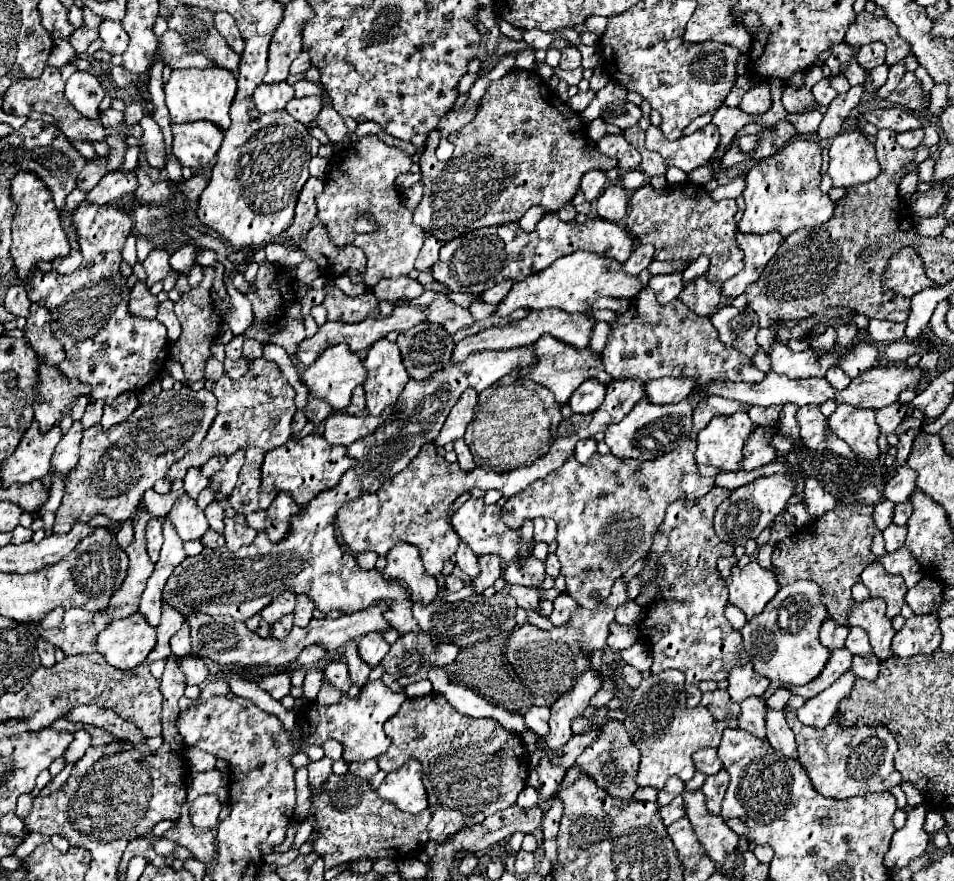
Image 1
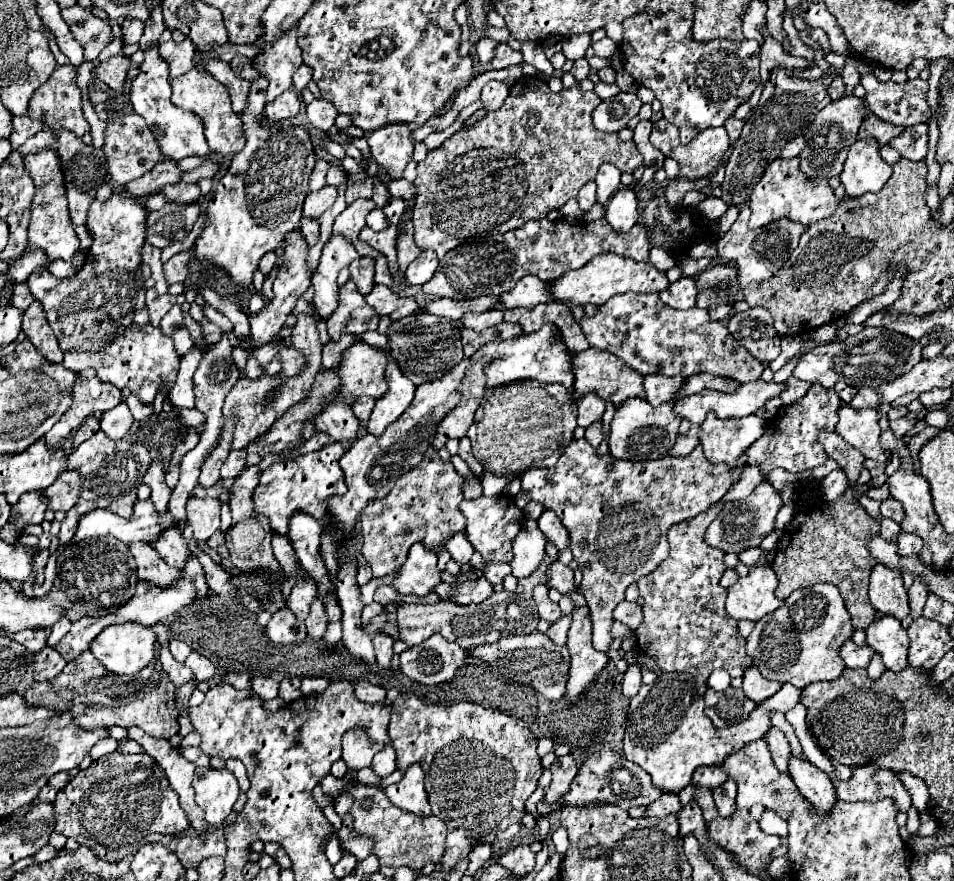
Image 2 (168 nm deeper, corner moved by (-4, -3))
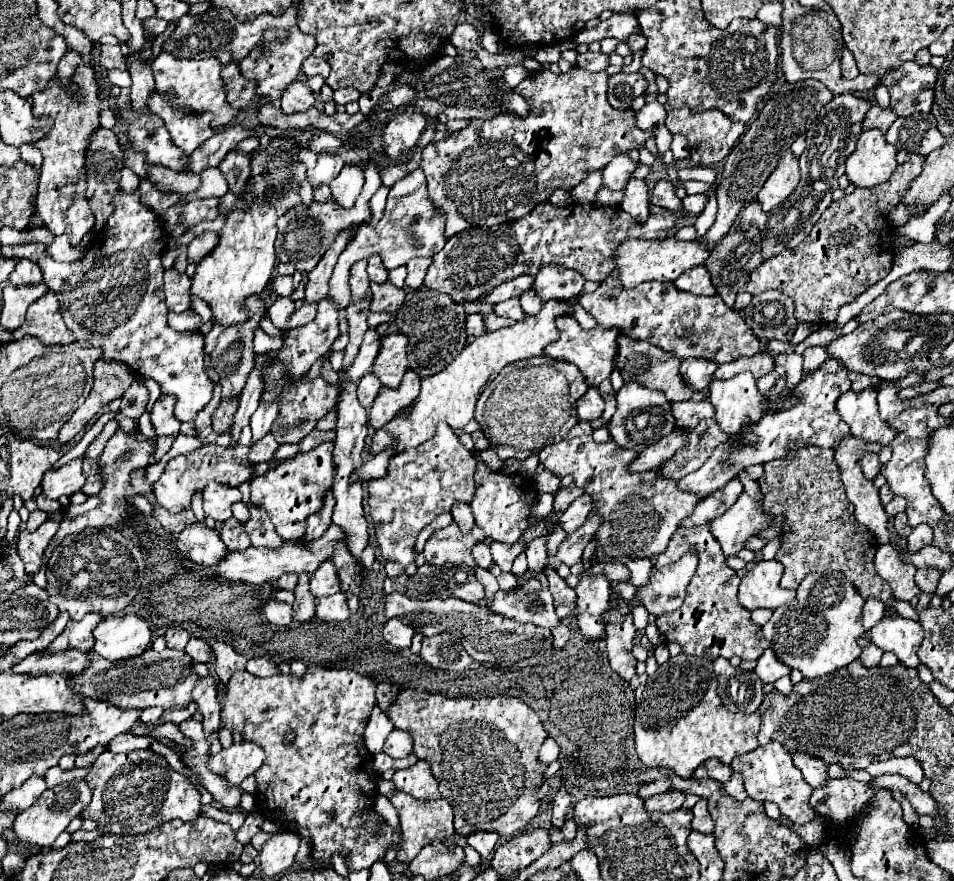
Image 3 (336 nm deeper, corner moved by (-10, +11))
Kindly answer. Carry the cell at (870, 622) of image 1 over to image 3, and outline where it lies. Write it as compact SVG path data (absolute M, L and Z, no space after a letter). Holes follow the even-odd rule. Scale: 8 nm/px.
M900 615L884 617L880 623L876 623L870 629L870 637L884 651L892 651L906 667L920 665L918 649L924 637L920 623L912 619L904 619Z

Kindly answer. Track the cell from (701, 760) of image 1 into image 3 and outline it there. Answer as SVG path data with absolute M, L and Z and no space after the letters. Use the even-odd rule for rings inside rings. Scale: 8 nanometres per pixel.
M710 759L710 761L704 761L704 763L696 769L694 779L714 779L714 781L718 781L718 783L726 783L726 781L730 779L730 775L732 775L732 769L730 769L728 765L722 765L720 761Z

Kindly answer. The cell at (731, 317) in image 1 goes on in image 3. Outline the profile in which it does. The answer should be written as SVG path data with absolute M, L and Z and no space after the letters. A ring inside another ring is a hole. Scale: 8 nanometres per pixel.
M764 291L754 295L750 305L744 309L744 321L760 341L790 341L798 327L794 317L794 301L778 291Z

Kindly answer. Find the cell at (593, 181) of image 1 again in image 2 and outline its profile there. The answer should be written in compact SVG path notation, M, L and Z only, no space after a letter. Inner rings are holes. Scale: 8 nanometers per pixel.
M608 163L602 165L596 175L596 185L598 185L598 203L606 205L606 201L620 187L620 171Z

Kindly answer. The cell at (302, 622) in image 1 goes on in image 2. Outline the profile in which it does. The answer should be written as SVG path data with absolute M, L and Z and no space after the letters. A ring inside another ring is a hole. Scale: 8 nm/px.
M314 599L310 605L310 613L306 619L306 629L310 639L320 639L326 631L326 611L322 599Z

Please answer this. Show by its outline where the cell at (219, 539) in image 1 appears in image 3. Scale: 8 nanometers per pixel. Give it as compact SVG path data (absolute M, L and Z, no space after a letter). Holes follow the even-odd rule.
M234 517L224 523L224 527L220 531L220 537L230 551L242 551L242 549L250 547L250 537L246 535L244 527Z

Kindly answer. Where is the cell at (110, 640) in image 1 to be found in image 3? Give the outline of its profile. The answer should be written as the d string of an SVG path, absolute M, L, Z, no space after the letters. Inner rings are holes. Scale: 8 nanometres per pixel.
M136 615L106 617L94 629L94 651L110 663L138 657L150 645L148 623Z

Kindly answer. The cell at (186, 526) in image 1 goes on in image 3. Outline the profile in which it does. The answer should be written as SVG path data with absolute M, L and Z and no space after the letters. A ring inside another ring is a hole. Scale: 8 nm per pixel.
M210 483L204 489L204 511L206 517L212 517L216 521L226 521L232 517L232 505L242 499L242 493L236 487L222 485L222 483Z

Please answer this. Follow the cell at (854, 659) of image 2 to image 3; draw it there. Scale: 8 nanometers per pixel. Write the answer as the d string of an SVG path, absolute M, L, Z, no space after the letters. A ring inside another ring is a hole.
M860 639L860 645L862 645L862 655L860 655L860 661L864 667L876 667L880 665L880 659L884 655L884 651L880 647L876 647L874 643L866 641L866 639Z

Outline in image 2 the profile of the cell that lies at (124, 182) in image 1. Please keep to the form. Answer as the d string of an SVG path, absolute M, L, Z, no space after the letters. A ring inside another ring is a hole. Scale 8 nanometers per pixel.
M156 163L152 171L142 175L140 179L134 179L124 185L124 191L136 199L146 199L158 189L162 189L166 183L180 181L182 171L176 169L174 163Z

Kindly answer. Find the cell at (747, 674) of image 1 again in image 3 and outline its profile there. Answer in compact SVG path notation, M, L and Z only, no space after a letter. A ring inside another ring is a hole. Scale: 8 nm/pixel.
M766 649L762 653L762 657L758 659L758 665L756 665L754 671L762 679L762 683L774 683L774 681L778 681L784 675L790 675L792 669L788 665L784 665L782 661L778 661L772 649Z

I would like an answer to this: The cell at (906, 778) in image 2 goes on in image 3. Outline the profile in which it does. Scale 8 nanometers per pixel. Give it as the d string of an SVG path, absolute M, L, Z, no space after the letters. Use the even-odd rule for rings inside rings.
M906 757L906 759L888 759L888 761L876 761L866 769L870 775L880 777L880 775L902 775L912 783L920 783L924 779L922 767L916 759Z

